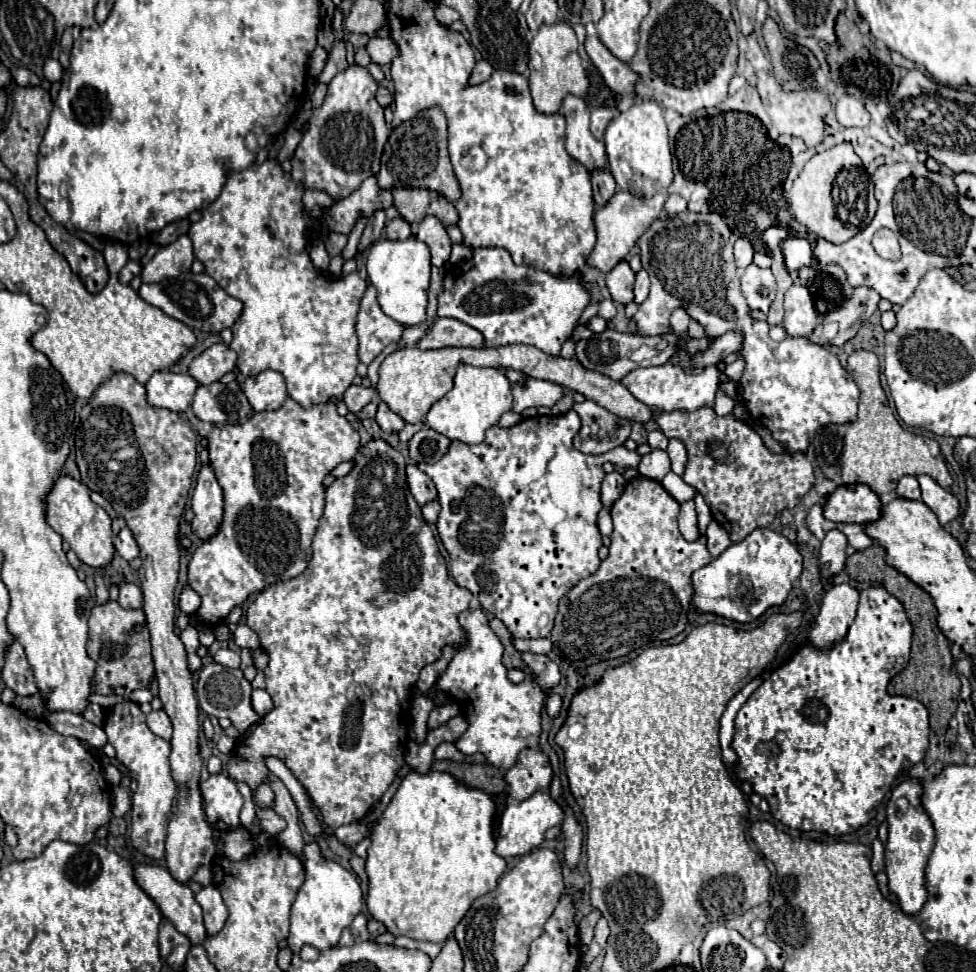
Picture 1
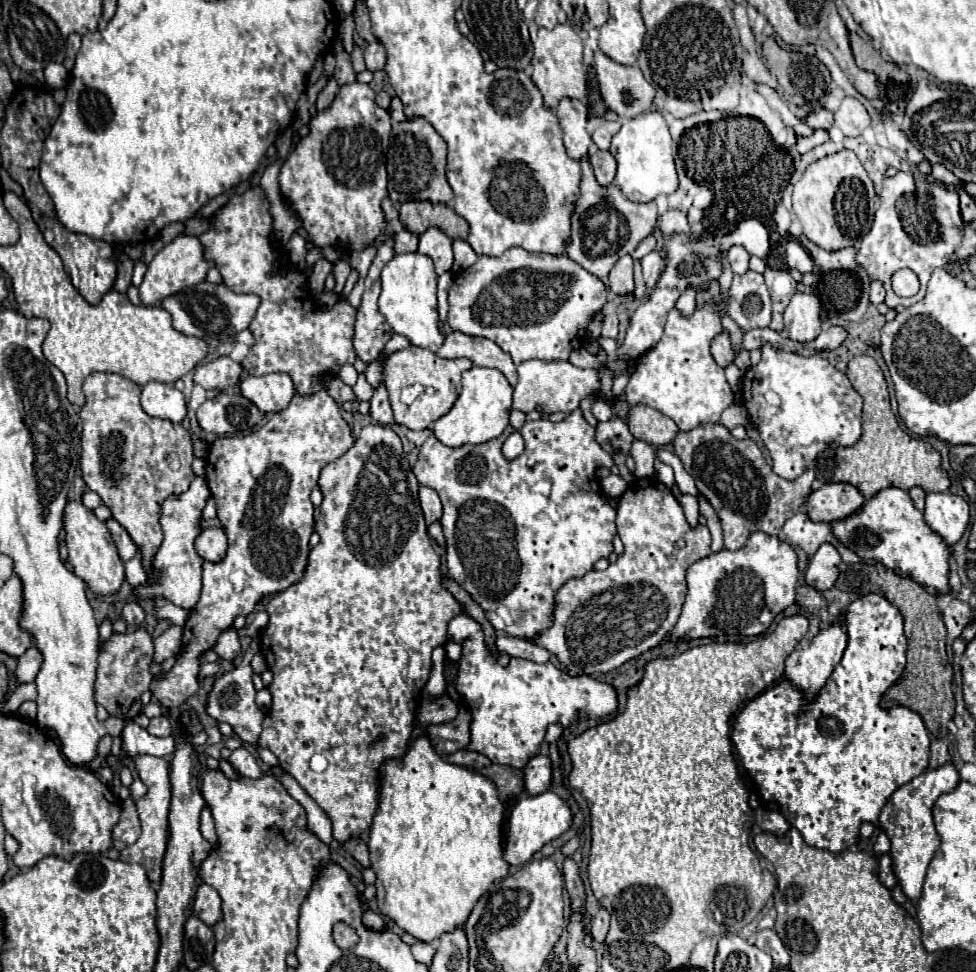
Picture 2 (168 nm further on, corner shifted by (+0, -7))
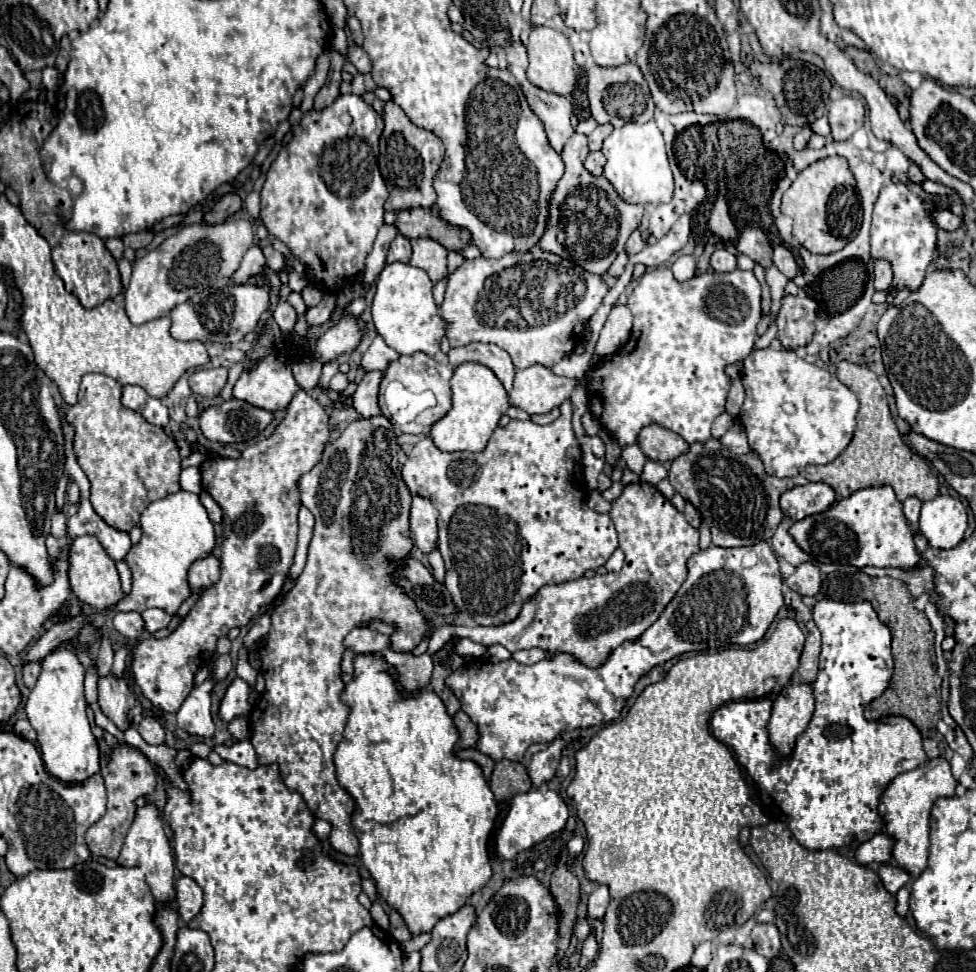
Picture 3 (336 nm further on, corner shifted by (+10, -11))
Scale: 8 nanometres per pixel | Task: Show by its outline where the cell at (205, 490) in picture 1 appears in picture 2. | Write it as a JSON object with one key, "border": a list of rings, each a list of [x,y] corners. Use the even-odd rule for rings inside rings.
{"border":[[[204,528],[196,538],[198,554],[208,562],[220,562],[226,556],[226,534],[222,528]]]}

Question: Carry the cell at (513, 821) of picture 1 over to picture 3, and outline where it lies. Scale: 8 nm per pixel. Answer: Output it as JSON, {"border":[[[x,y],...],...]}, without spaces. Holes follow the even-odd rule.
{"border":[[[532,788],[530,792],[518,794],[510,806],[510,812],[498,832],[496,838],[496,850],[498,856],[502,860],[514,860],[520,852],[526,852],[530,848],[534,848],[536,844],[544,842],[548,836],[558,834],[568,820],[568,808],[564,804],[564,800],[558,796],[558,792],[548,790],[548,792],[540,792],[536,788]]]}

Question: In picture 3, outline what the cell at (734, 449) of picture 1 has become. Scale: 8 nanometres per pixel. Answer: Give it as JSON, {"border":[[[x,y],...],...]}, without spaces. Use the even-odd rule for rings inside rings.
{"border":[[[716,438],[706,440],[706,444],[690,444],[688,452],[684,452],[682,456],[672,460],[668,480],[684,500],[688,500],[696,506],[704,524],[708,524],[708,528],[712,530],[712,544],[722,546],[722,548],[750,546],[750,544],[756,544],[760,540],[768,540],[770,536],[774,536],[774,528],[778,528],[778,524],[784,518],[778,500],[786,490],[794,488],[792,478],[782,478],[780,480],[780,478],[768,476],[764,472],[764,466],[762,466],[758,454],[754,454],[754,452],[748,452],[748,454],[742,454],[742,456],[732,454]]]}

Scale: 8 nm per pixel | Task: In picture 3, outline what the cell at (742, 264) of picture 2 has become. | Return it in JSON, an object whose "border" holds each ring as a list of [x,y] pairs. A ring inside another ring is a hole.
{"border":[[[716,250],[710,258],[710,264],[716,272],[732,272],[736,268],[736,256],[728,250]]]}

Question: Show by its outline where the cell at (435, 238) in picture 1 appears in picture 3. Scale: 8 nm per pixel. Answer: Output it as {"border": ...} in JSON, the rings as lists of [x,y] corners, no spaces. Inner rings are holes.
{"border":[[[432,238],[412,240],[412,258],[410,264],[428,272],[432,282],[438,282],[446,276],[446,254],[448,250]]]}

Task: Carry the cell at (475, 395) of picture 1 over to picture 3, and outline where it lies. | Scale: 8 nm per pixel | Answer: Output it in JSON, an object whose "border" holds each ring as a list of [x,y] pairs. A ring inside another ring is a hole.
{"border":[[[464,362],[456,366],[450,384],[452,384],[452,408],[444,418],[432,424],[430,438],[444,452],[460,452],[460,450],[482,452],[494,428],[498,426],[498,420],[510,408],[508,394],[490,368],[474,362]]]}

